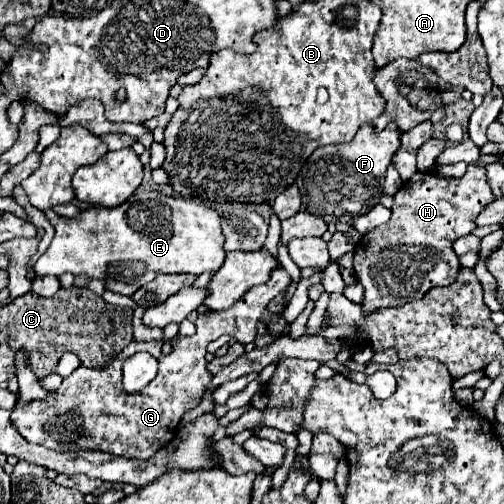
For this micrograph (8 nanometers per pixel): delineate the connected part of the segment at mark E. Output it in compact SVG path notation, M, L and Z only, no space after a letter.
M137 191L129 201L117 207L89 207L81 211L75 219L59 217L53 209L45 211L47 219L55 227L55 237L47 251L35 261L33 273L35 277L45 275L87 275L95 279L103 279L107 289L133 295L139 287L153 281L161 273L191 273L201 275L205 271L221 269L225 261L225 235L221 229L221 215L207 207L199 199L183 199L183 197L167 197L161 191Z

